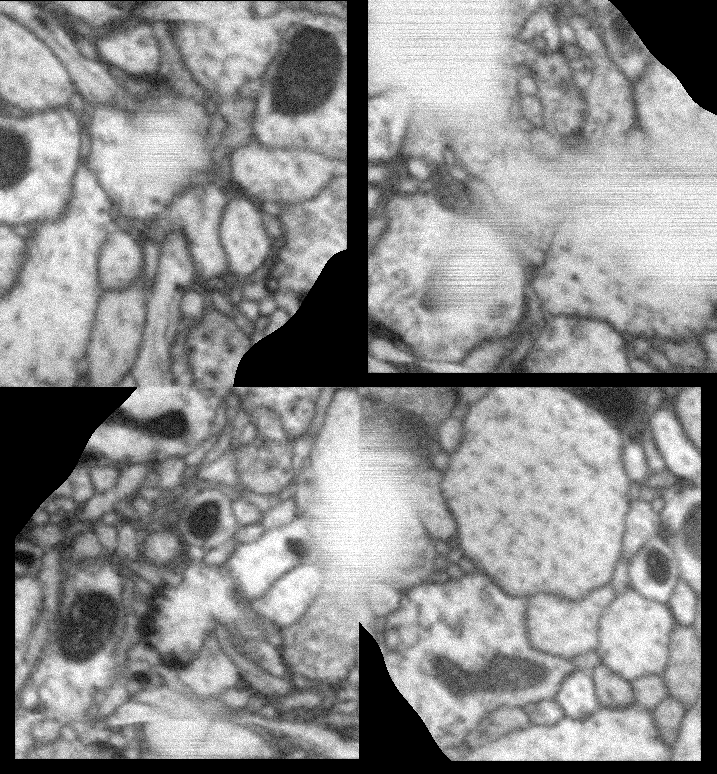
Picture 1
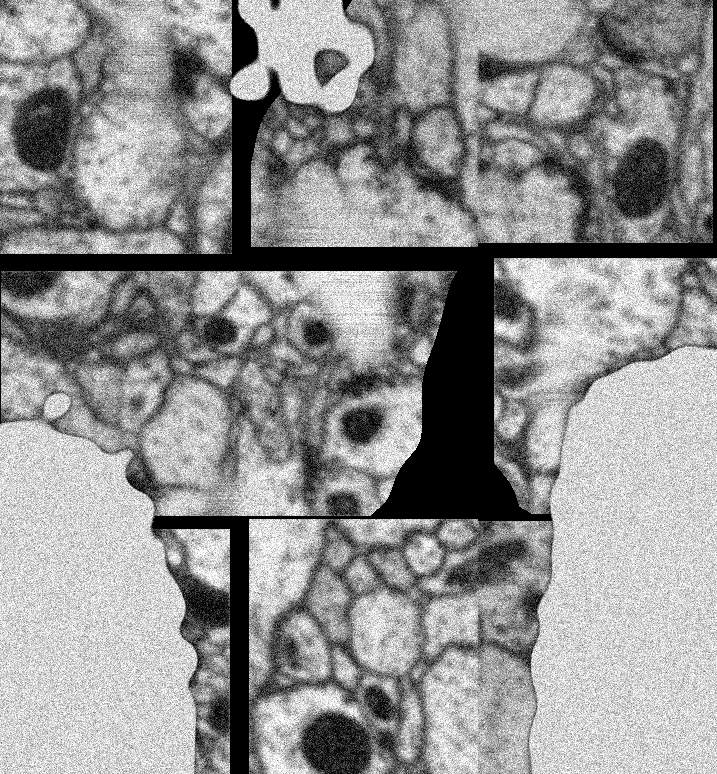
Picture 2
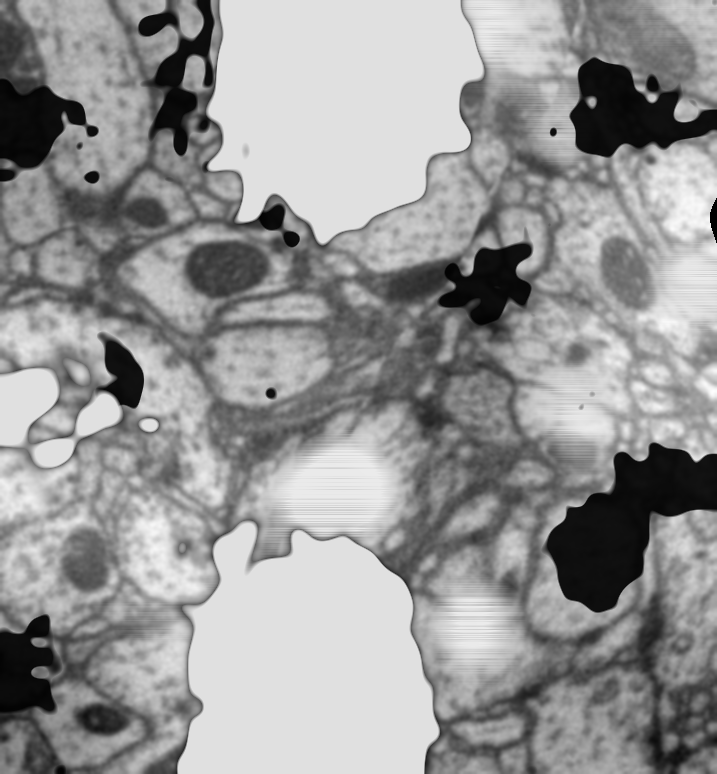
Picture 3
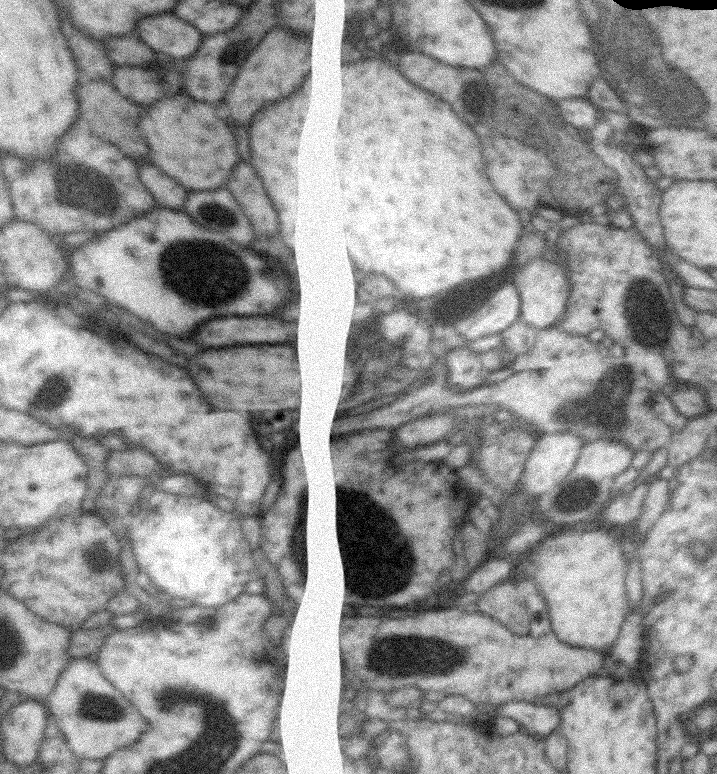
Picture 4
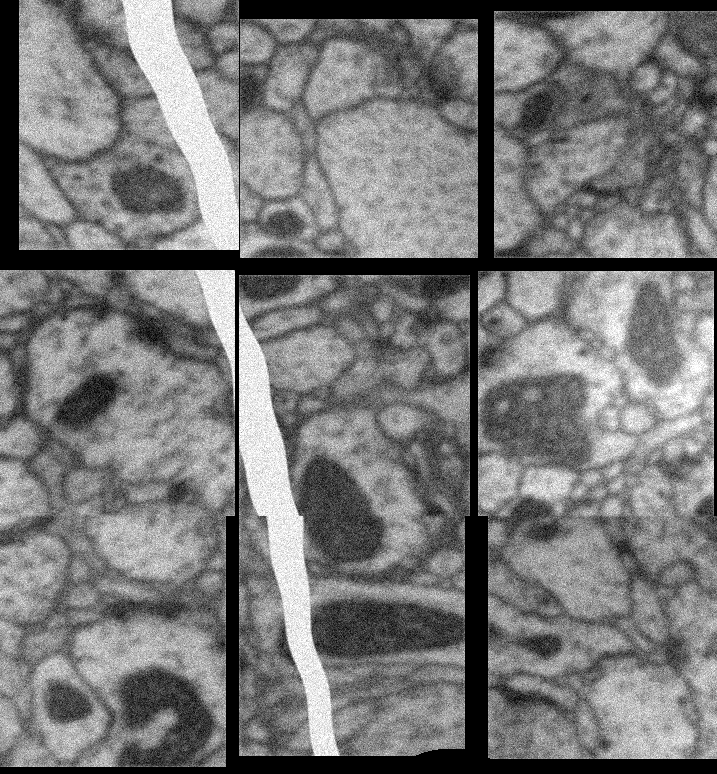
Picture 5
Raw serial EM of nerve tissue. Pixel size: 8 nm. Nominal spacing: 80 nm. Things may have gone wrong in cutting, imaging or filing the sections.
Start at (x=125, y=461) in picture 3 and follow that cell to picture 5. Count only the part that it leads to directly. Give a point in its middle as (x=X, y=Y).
(x=79, y=486)

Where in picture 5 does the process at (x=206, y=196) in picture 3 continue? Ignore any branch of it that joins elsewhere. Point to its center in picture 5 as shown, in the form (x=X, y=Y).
(x=246, y=206)

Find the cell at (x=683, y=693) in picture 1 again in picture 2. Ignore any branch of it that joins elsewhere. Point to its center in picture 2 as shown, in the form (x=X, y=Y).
(x=328, y=600)

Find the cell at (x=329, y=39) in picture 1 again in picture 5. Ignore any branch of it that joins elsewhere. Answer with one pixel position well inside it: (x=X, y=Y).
(x=17, y=579)

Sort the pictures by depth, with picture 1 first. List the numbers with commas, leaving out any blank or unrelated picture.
1, 2, 3, 4, 5

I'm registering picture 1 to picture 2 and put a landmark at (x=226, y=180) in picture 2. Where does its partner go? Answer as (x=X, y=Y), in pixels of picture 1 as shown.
(x=483, y=347)

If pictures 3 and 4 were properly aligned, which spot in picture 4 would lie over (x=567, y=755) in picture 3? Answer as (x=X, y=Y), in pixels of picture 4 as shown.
(x=593, y=757)

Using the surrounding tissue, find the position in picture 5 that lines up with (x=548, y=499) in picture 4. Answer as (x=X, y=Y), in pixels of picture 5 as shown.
(x=512, y=514)

